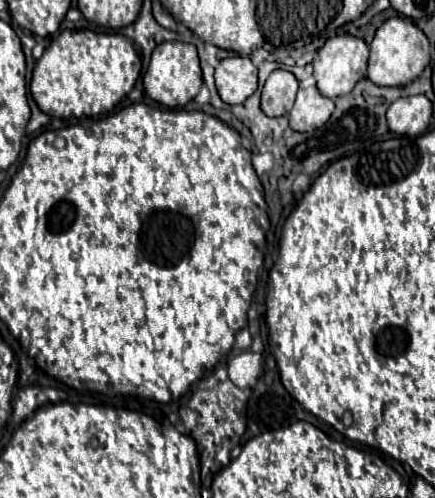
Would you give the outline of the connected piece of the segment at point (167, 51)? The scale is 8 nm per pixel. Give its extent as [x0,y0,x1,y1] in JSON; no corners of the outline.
[143,41,203,107]

